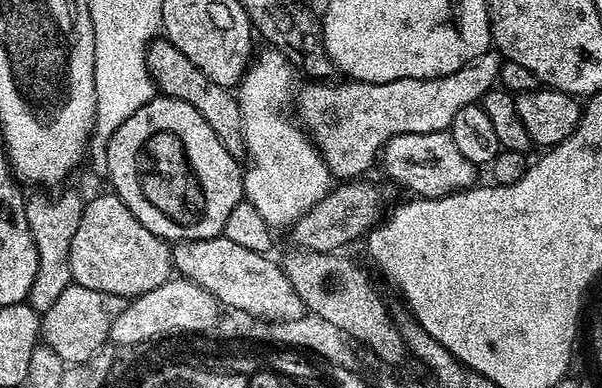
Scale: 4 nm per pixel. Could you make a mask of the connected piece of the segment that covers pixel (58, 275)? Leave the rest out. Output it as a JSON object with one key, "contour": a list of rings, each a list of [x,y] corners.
{"contour":[[[62,188],[60,191],[62,193],[57,193],[54,197],[48,197],[48,192],[45,191],[37,191],[34,197],[30,196],[28,200],[25,202],[25,214],[27,215],[27,223],[29,224],[29,230],[31,231],[31,235],[35,239],[35,247],[37,248],[37,254],[39,255],[39,267],[37,268],[37,274],[35,275],[35,283],[31,283],[31,291],[29,292],[27,303],[32,307],[32,309],[36,309],[38,311],[44,311],[51,307],[51,303],[55,303],[55,299],[59,299],[59,295],[63,295],[63,291],[69,286],[69,284],[73,281],[73,276],[71,275],[71,239],[75,239],[75,231],[79,227],[79,219],[83,215],[83,211],[85,210],[85,202],[86,198],[84,196],[80,197],[79,194],[76,193],[73,189],[65,189]]]}

